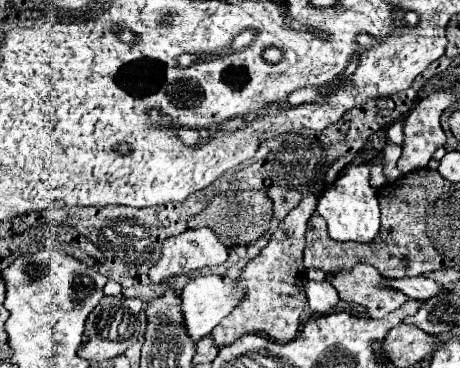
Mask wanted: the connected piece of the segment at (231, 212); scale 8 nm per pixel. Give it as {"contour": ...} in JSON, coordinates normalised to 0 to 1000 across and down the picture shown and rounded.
{"contour":[[[548,511],[548,516],[496,516],[474,527],[452,565],[443,565],[435,582],[417,587],[409,598],[409,620],[435,620],[435,614],[452,614],[470,630],[470,641],[483,652],[483,663],[491,663],[496,674],[509,663],[548,663],[557,658],[578,625],[583,625],[583,603],[591,598],[591,543],[583,538],[583,527],[574,516]]]}

